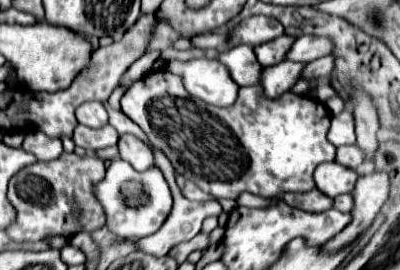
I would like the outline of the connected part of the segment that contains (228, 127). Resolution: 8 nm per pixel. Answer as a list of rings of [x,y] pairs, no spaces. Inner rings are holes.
[[[161,69],[135,81],[127,89],[127,93],[121,97],[121,111],[145,131],[153,147],[167,155],[175,167],[175,173],[181,173],[215,199],[237,199],[245,191],[269,199],[279,199],[285,193],[307,193],[315,189],[313,171],[317,165],[335,161],[335,147],[327,141],[331,113],[313,97],[283,93],[281,97],[267,101],[261,97],[261,93],[257,93],[257,87],[241,87],[235,105],[221,109],[191,99],[183,89],[181,77]]]

